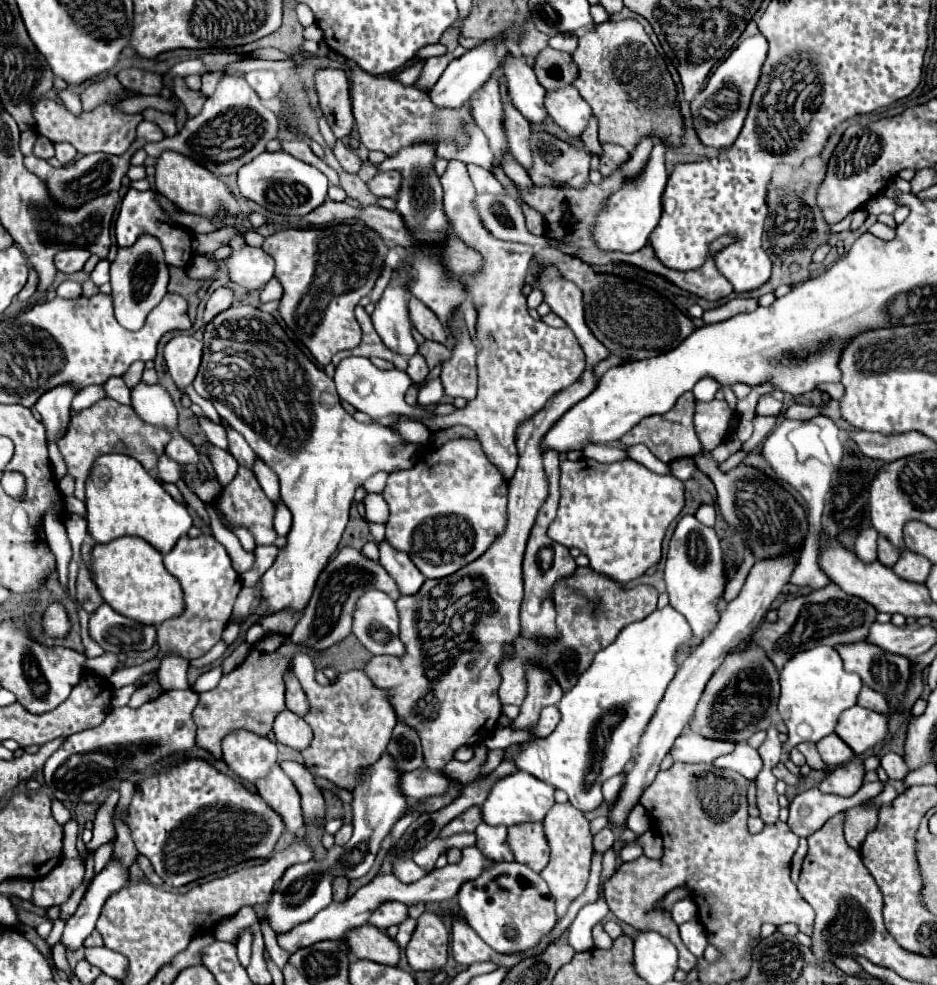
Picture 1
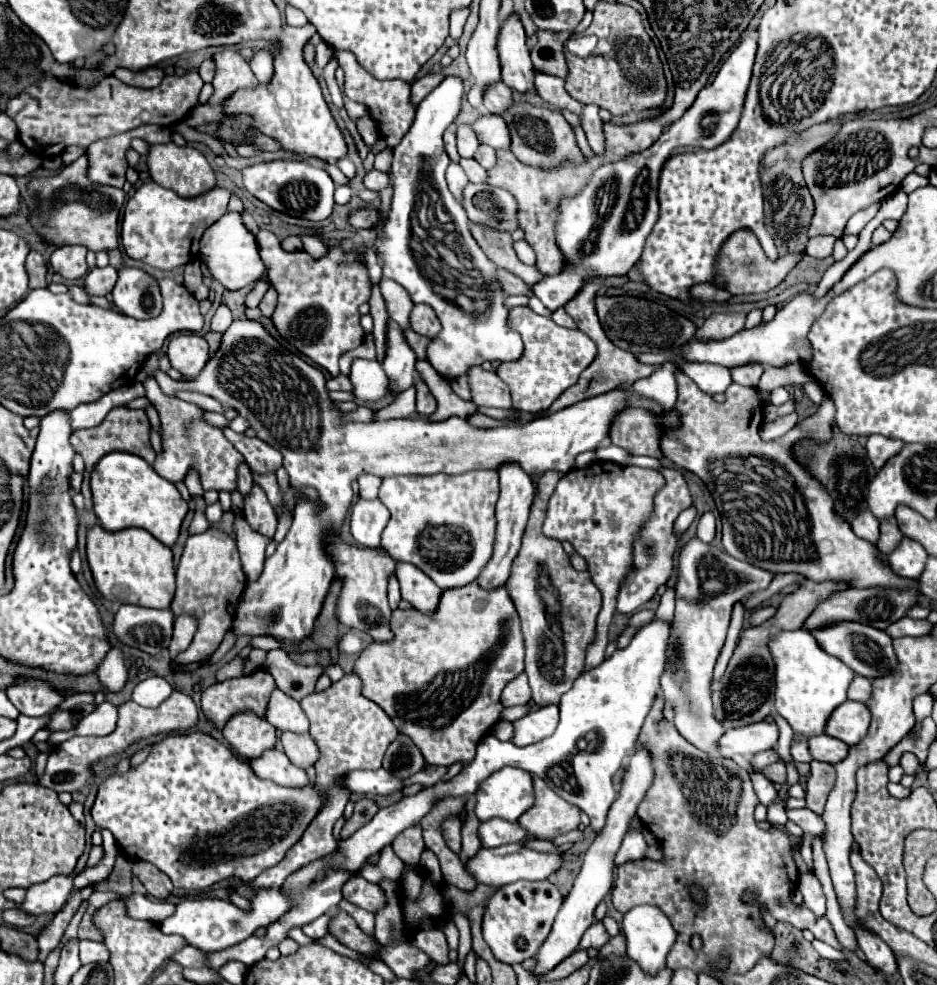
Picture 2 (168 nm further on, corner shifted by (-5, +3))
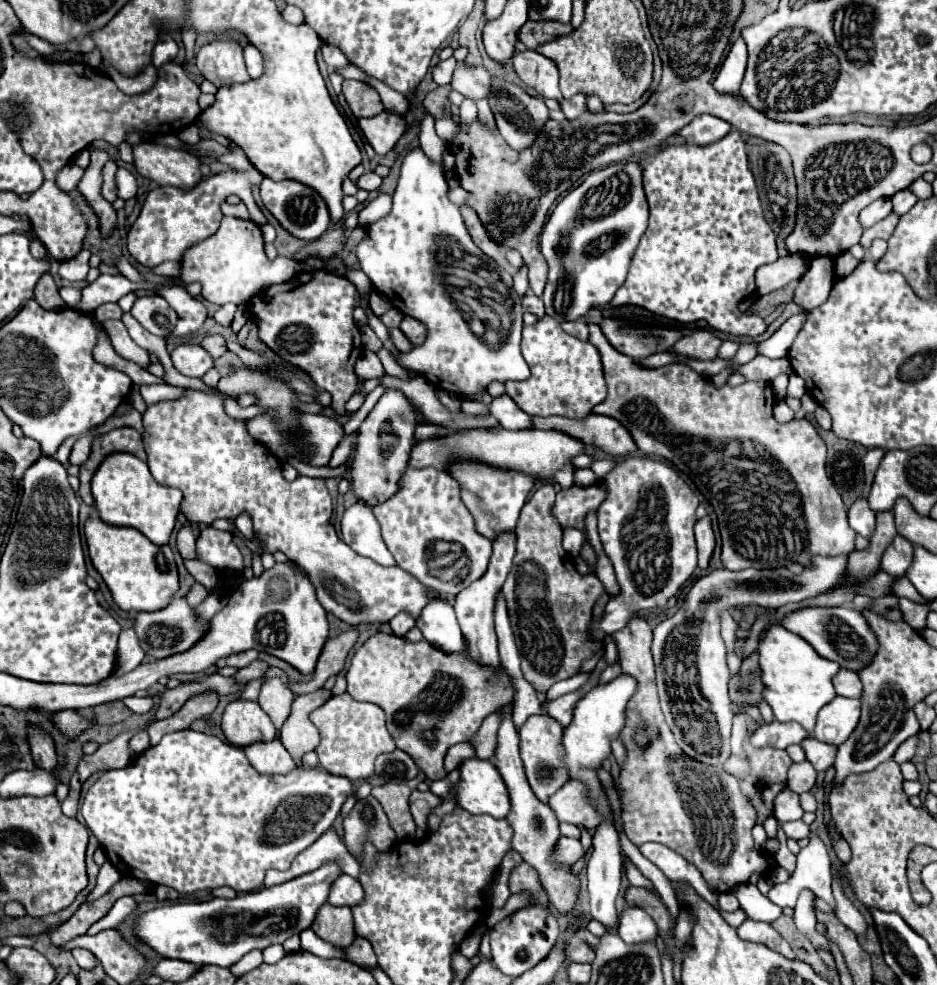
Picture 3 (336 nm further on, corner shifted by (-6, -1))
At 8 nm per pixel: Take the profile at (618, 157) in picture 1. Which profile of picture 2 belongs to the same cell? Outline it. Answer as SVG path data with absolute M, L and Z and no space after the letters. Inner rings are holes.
M586 105L582 115L580 115L580 121L582 121L582 129L588 137L588 143L590 147L598 153L598 155L604 155L606 151L606 137L604 137L604 131L602 131L602 119L598 117L598 107L596 105Z

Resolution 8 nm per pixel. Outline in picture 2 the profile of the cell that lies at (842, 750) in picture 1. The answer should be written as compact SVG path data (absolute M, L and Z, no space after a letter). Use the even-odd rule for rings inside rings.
M818 735L814 739L808 739L808 745L810 745L812 757L818 761L826 761L826 763L838 763L846 759L848 749L850 749L846 743L830 735Z

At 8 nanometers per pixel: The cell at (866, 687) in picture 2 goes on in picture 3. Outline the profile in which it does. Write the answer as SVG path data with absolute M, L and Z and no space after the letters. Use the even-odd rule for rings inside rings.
M851 669L837 671L837 675L833 677L833 687L835 687L837 695L841 695L841 697L859 697L861 689L863 689L857 673Z

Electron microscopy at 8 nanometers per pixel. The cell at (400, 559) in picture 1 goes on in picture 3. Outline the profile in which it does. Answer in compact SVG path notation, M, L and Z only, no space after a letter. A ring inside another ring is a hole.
M433 599L423 609L417 619L417 627L423 631L425 639L445 651L445 653L461 653L463 651L463 635L459 631L459 623L455 619L455 611L447 601Z

